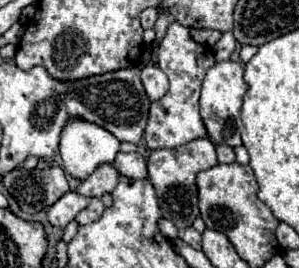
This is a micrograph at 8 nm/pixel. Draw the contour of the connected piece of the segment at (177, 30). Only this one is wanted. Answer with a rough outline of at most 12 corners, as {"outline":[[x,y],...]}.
{"outline":[[172,22],[158,46],[168,92],[152,102],[150,150],[206,138],[198,112],[214,52]]}

